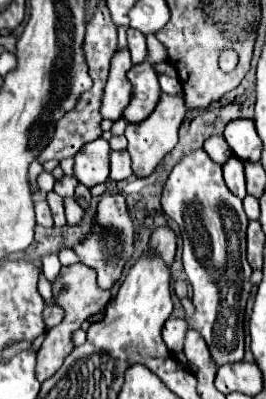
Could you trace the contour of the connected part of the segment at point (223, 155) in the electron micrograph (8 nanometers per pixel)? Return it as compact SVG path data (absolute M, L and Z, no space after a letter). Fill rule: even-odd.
M209 137L209 139L205 141L203 149L205 149L205 153L207 153L215 163L219 163L219 165L225 165L227 159L233 155L231 149L229 149L229 145L227 145L227 141L225 141L223 137Z

